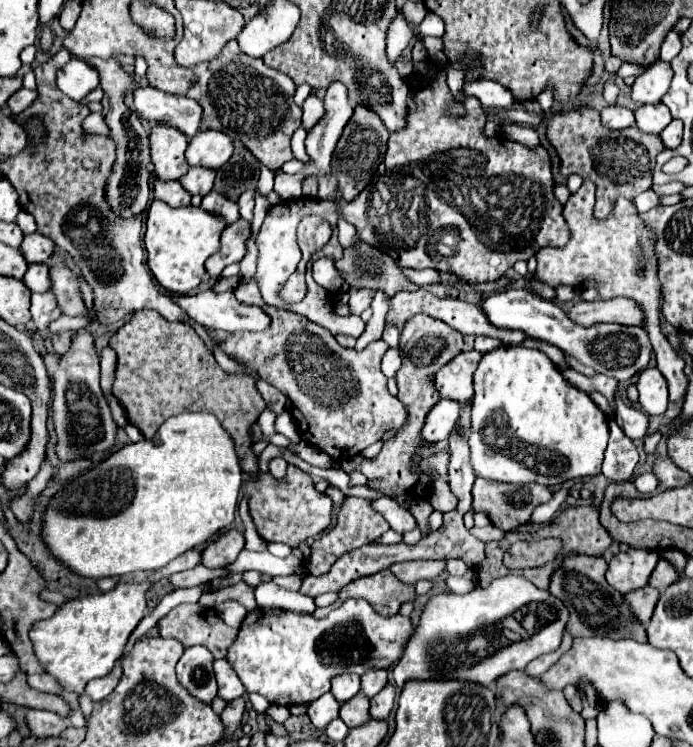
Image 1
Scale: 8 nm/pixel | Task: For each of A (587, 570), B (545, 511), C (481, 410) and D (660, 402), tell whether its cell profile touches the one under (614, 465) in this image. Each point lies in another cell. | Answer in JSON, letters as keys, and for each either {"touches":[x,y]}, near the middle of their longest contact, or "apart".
{"A":"apart","B":"apart","C":{"touches":[606,446]},"D":"apart"}

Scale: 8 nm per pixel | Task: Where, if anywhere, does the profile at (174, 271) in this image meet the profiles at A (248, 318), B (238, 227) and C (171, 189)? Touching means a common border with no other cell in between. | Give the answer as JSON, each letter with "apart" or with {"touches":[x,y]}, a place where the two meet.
{"A":{"touches":[186,293]},"B":{"touches":[216,251]},"C":{"touches":[170,205]}}

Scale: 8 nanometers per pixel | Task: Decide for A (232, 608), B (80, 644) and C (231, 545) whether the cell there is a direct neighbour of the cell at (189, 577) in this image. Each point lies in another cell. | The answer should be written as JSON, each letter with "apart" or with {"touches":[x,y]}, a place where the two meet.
{"A":"apart","B":{"touches":[183,570]},"C":{"touches":[210,567]}}

